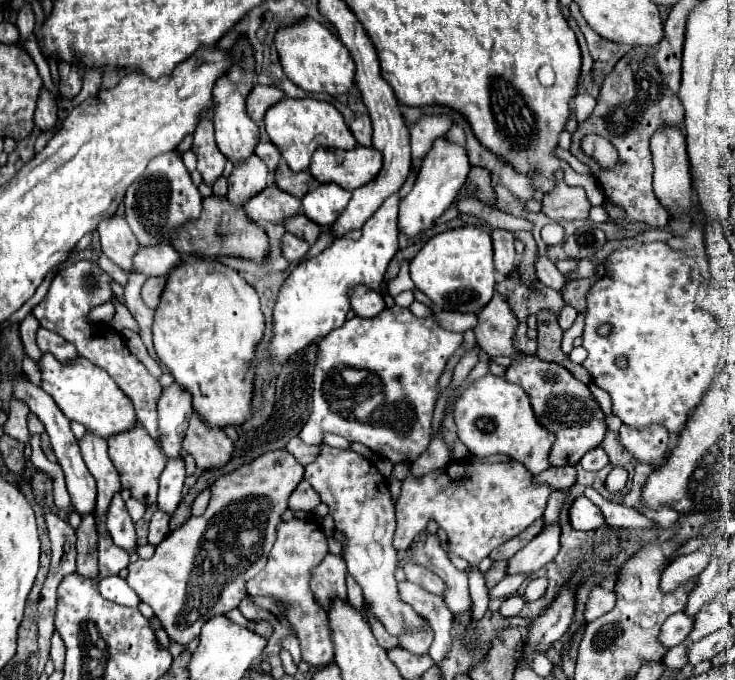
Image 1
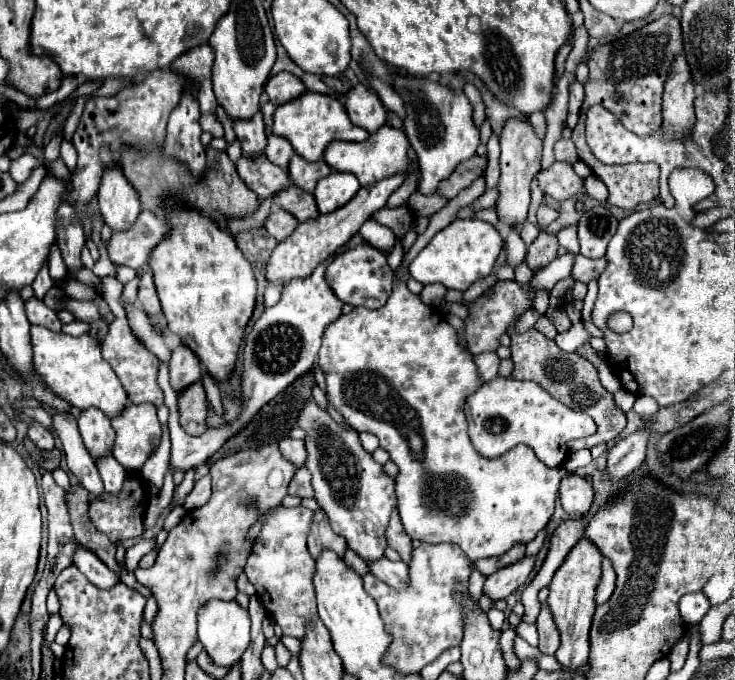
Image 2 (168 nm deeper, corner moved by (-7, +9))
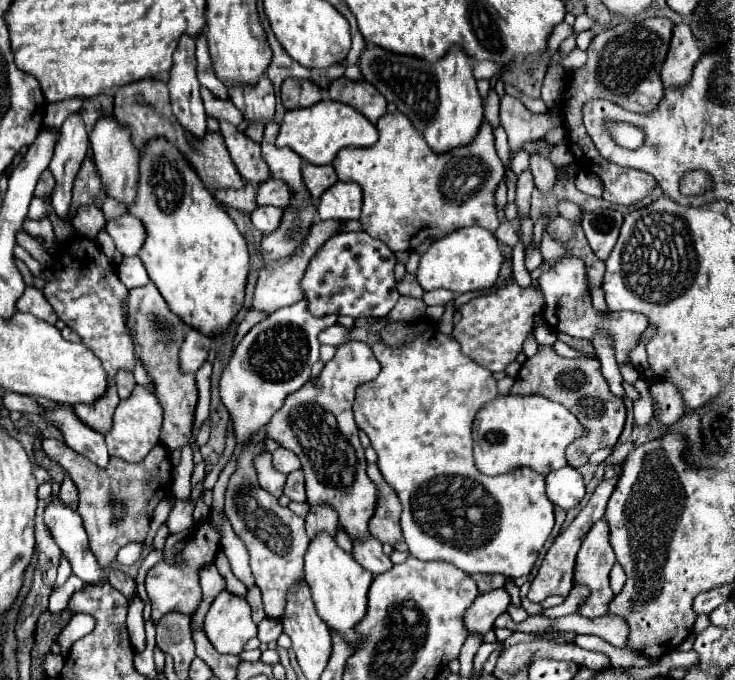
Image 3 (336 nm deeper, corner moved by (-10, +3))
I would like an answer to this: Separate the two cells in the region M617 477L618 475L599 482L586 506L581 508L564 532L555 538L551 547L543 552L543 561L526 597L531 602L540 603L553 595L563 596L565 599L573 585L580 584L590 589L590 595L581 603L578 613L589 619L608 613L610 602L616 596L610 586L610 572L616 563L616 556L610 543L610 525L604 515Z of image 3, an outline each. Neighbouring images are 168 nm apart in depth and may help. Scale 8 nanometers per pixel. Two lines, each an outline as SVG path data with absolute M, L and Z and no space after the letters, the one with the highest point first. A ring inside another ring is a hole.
M618 475L613 477L613 479L603 479L599 482L599 485L597 485L596 490L594 490L595 492L593 492L586 506L581 508L580 512L575 516L574 520L564 532L555 538L555 542L551 544L551 547L546 552L543 552L543 561L539 566L538 574L530 584L531 588L526 597L529 598L531 602L540 603L548 596L553 595L563 596L564 599L567 598L567 595L571 592L571 588L573 588L574 585L574 569L577 553L589 529L597 520L604 517L609 497L611 497L612 490L615 489L617 483L617 477Z
M602 517L593 524L585 535L576 557L574 584L584 585L590 589L590 595L578 608L578 613L581 616L592 619L608 613L610 602L616 596L610 586L610 572L615 563L616 556L610 543L610 525L605 517Z

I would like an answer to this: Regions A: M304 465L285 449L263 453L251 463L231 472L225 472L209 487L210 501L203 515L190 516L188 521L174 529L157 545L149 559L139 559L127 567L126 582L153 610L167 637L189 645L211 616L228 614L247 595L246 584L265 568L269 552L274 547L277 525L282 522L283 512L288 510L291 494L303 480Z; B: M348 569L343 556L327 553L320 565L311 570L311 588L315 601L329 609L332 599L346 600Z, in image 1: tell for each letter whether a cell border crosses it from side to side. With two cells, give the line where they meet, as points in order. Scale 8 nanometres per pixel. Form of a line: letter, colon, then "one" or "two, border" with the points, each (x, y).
A: one
B: one

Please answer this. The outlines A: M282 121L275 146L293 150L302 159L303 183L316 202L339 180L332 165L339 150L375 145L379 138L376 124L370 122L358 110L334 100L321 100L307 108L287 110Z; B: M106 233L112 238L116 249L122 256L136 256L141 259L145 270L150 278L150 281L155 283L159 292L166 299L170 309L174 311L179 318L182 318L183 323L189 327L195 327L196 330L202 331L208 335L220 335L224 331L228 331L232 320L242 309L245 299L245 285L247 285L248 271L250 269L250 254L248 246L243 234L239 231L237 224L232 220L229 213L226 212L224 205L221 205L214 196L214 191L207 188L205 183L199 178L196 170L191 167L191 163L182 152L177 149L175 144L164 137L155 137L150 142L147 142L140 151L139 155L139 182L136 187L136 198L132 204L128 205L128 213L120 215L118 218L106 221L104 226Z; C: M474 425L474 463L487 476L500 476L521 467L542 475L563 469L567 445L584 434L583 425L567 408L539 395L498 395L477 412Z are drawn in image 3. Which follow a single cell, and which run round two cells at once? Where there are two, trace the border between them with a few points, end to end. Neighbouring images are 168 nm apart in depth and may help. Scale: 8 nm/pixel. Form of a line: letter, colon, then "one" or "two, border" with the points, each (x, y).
A: two, border (302, 161), (308, 160), (316, 164), (331, 164)
B: two, border (127, 213), (136, 217), (142, 223), (144, 229), (145, 235), (138, 249), (138, 254)
C: one

